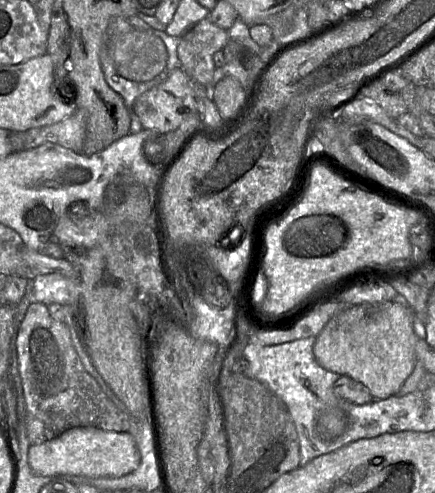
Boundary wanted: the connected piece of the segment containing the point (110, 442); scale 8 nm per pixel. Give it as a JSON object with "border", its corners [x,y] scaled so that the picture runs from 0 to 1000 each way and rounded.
{"border":[[[168,866],[94,901],[71,903],[64,939],[94,966],[278,968],[313,953],[322,919],[308,886],[292,876],[239,874],[221,866]]]}

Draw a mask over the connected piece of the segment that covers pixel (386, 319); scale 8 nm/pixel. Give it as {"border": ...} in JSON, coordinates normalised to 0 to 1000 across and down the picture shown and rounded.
{"border":[[[908,613],[816,619],[768,641],[726,684],[720,718],[745,748],[795,761],[841,783],[860,811],[915,797],[956,736],[959,682],[947,627]]]}

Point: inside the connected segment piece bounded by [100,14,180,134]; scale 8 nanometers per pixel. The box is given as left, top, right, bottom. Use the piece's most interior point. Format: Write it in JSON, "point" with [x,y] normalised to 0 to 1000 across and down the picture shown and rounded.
{"point":[310,116]}

